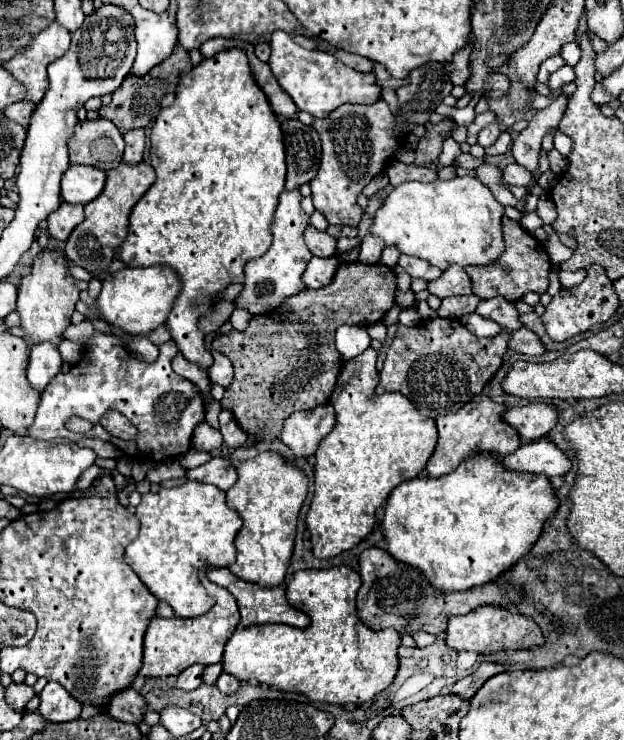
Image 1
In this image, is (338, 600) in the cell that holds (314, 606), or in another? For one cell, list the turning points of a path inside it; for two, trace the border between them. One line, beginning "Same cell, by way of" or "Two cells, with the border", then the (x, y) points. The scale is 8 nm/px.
Same cell, by way of (333, 616)

